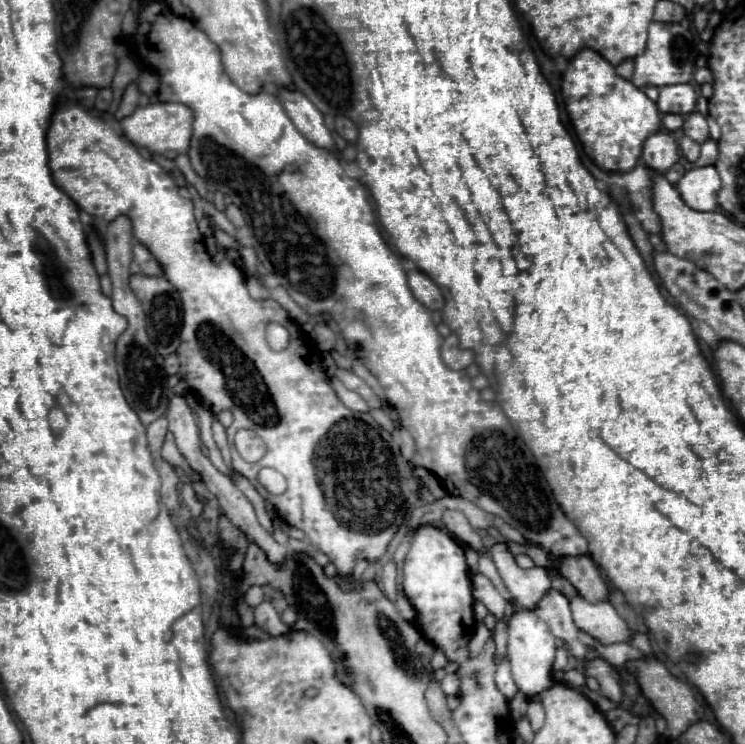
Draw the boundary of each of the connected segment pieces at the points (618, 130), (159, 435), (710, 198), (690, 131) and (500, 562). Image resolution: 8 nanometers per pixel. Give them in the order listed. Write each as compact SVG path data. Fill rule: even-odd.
M591 49L579 51L569 61L561 93L581 147L599 169L617 173L631 171L641 159L645 139L661 129L661 113L657 105L631 81L617 77L613 65Z
M159 417L157 421L153 421L147 427L147 441L149 441L149 449L151 451L159 451L161 449L165 433L167 433L167 419L165 417Z
M713 165L693 167L677 183L677 191L687 207L695 211L715 211L717 193L721 189L719 173Z
M693 111L693 113L685 115L683 131L685 131L685 135L687 135L687 137L691 137L691 139L693 139L693 141L697 141L697 143L705 143L705 141L711 137L711 135L709 135L707 119L705 119L701 113L697 113L697 111Z
M495 543L495 547L491 549L491 557L505 587L515 597L521 609L535 609L537 603L549 593L551 579L547 577L547 571L543 567L521 569L503 543Z

